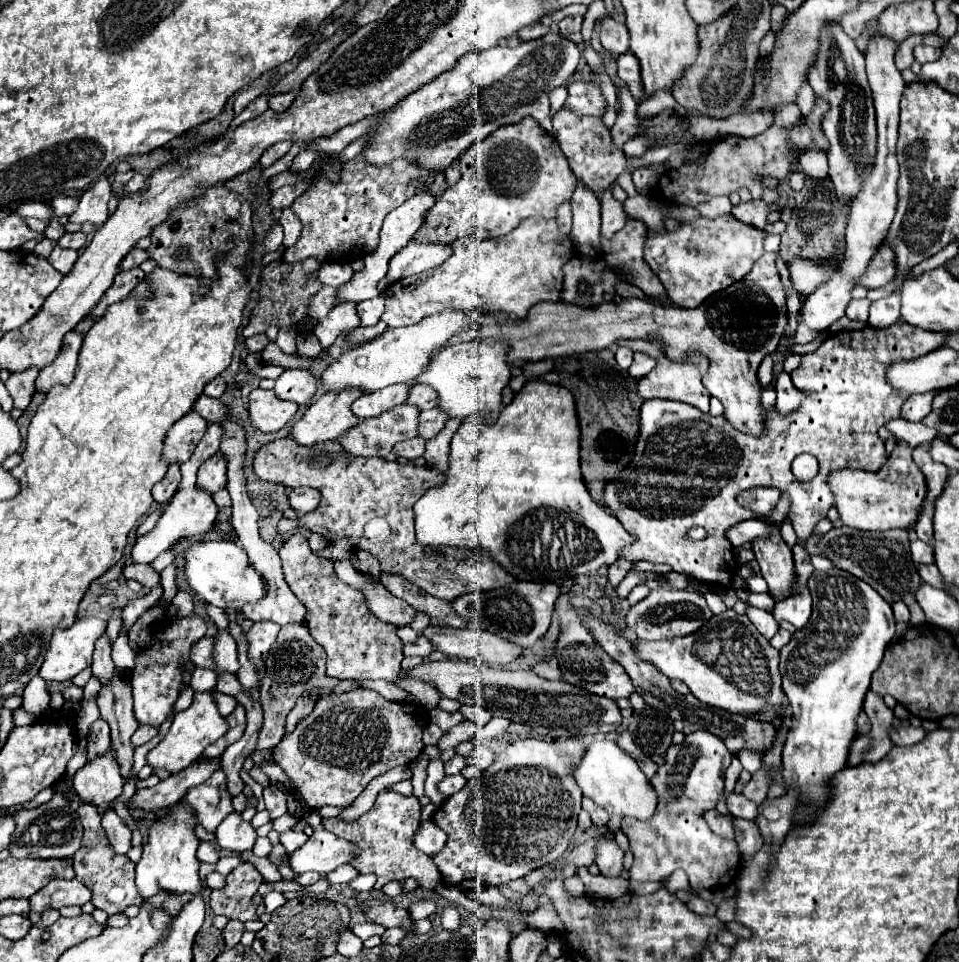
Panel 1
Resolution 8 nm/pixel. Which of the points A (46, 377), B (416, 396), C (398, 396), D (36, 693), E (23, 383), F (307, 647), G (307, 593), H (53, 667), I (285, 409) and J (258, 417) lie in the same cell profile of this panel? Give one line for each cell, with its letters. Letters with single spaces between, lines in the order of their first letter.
A
B
C
D
E
F
G
H
I J

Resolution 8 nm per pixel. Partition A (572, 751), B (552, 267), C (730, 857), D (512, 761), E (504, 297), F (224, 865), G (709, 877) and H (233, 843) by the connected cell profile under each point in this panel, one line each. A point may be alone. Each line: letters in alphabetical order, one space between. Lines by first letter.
A D
B E
C G
F
H

